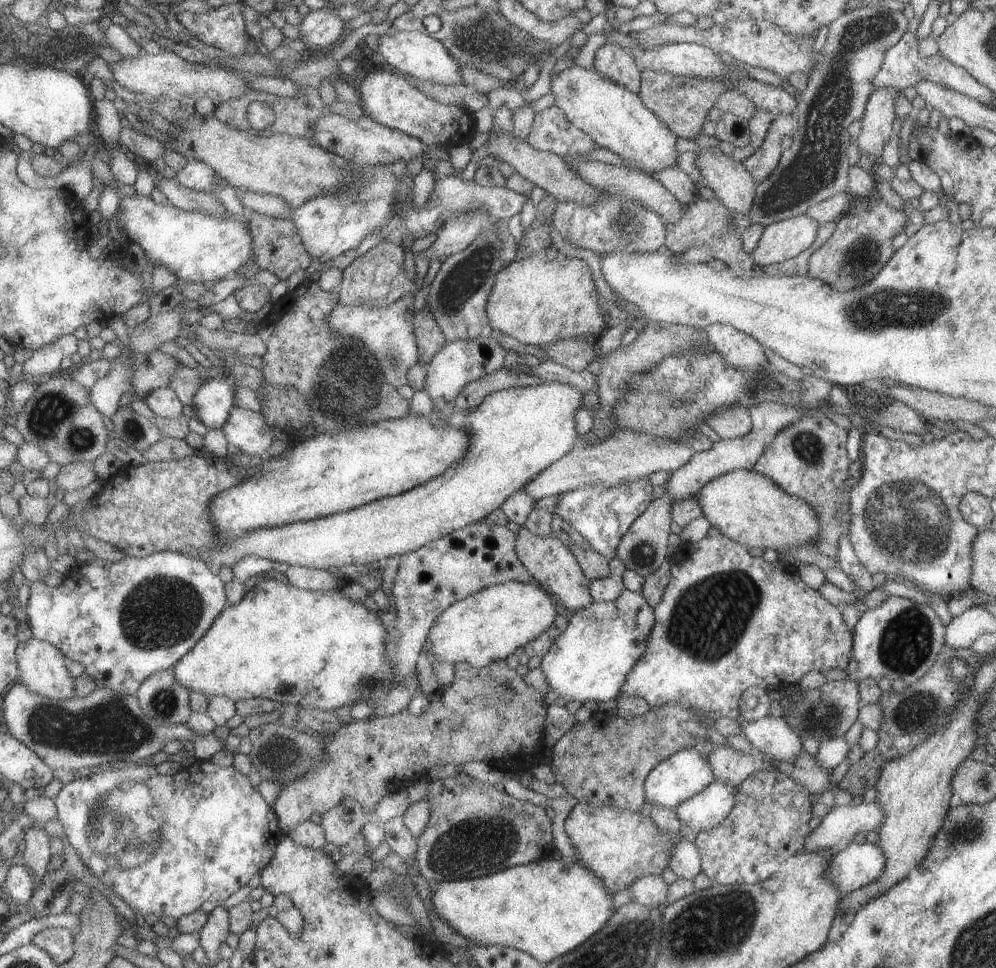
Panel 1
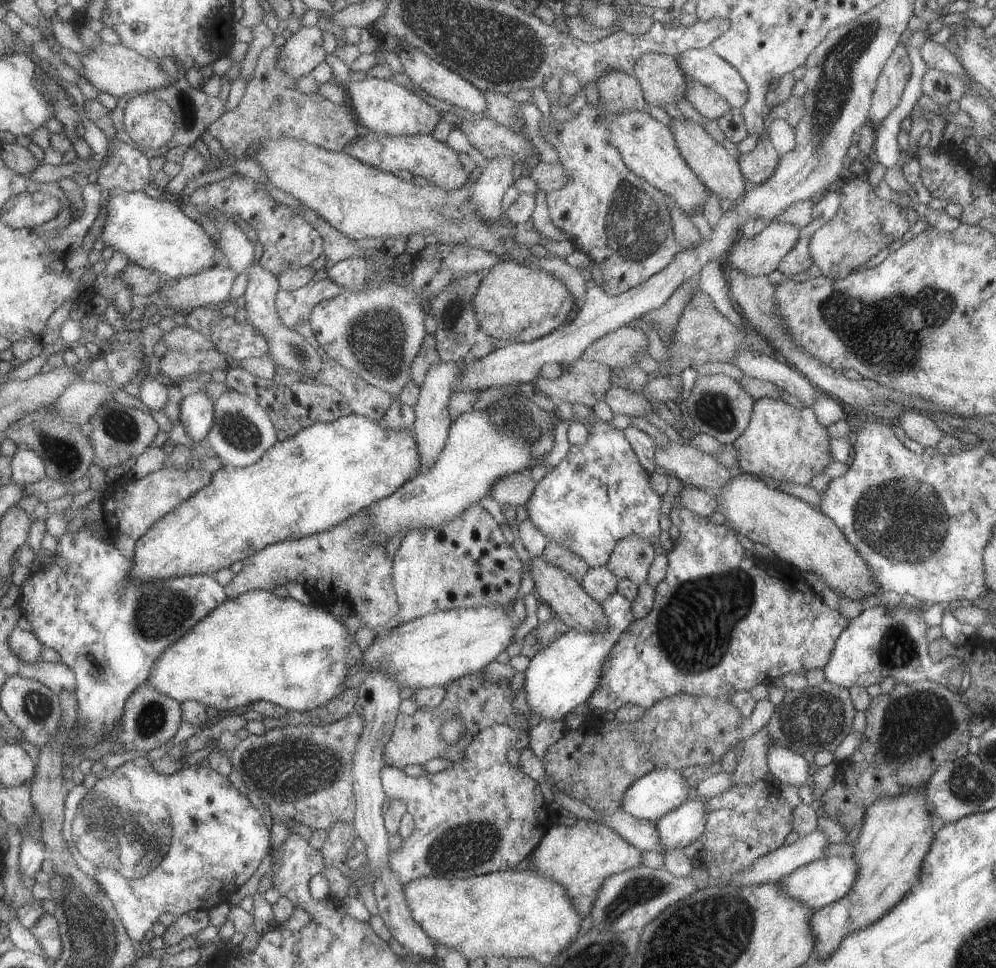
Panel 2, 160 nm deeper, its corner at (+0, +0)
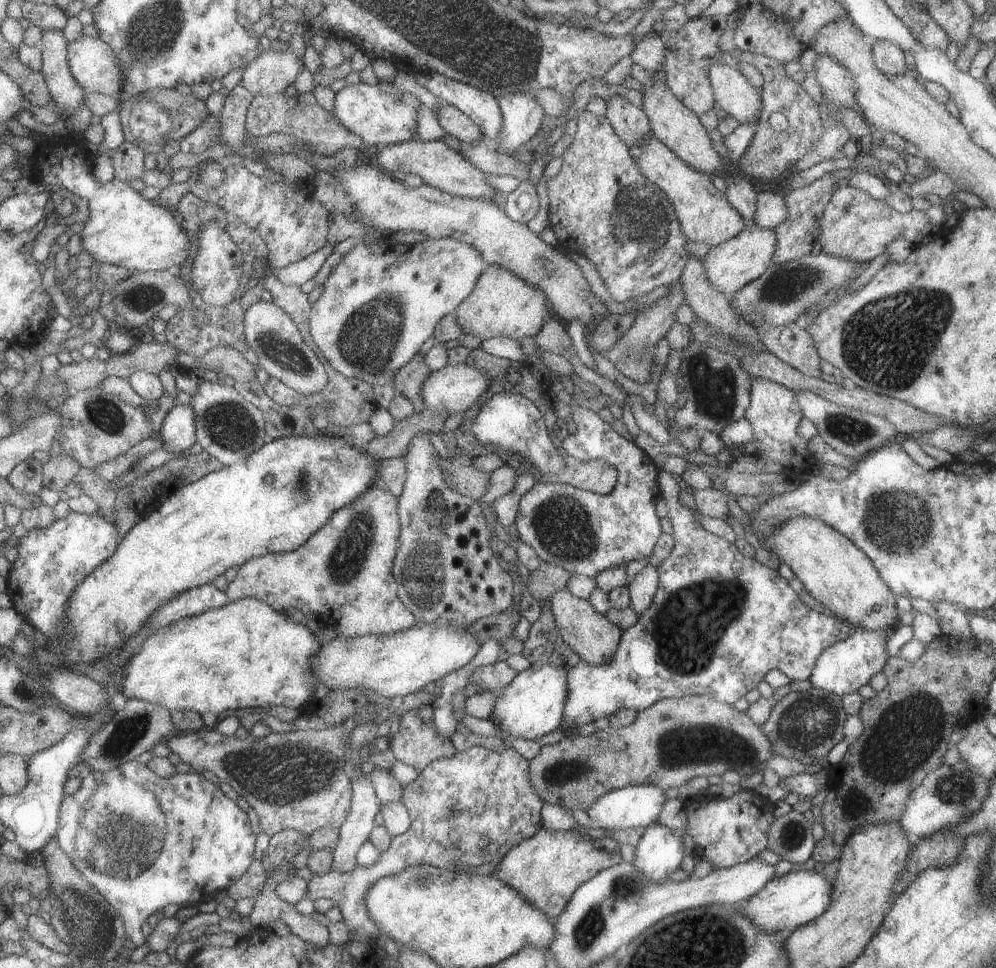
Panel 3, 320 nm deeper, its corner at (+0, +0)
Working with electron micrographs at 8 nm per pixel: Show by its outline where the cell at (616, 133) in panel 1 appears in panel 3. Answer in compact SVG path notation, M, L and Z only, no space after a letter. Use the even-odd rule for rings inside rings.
M651 134L645 136L645 140L639 140L637 147L640 154L635 164L639 172L669 198L686 240L713 247L721 244L723 240L737 236L745 229L745 222L741 220L741 216L728 205L721 192L713 187L710 177L690 168Z

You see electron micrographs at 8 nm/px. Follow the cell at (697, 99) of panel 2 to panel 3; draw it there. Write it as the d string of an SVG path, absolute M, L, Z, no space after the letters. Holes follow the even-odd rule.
M697 16L681 24L671 34L664 35L664 80L667 89L690 112L699 116L715 106L713 92L706 80L707 70L713 64L725 64L717 45L717 38L723 34L727 16Z

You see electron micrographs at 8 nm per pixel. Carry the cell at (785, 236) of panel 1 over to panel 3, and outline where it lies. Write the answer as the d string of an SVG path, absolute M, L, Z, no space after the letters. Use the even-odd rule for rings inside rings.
M757 227L752 231L741 230L737 236L723 240L717 246L710 247L701 259L709 284L713 284L713 288L717 292L725 294L741 290L745 284L749 284L761 276L772 264L771 256L773 256L775 244L777 244L777 236L772 229Z

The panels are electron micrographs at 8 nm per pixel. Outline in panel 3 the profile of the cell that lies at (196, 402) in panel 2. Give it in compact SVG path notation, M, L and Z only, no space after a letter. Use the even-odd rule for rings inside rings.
M177 403L171 413L167 414L159 437L163 441L163 448L175 455L180 451L189 450L193 444L198 443L197 420L193 406L190 403Z

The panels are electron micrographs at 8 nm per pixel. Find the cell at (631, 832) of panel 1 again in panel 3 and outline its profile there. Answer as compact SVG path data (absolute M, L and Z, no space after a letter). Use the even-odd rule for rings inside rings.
M539 828L534 836L513 846L497 865L492 874L501 882L509 884L527 904L545 912L549 919L556 920L565 910L573 892L587 880L596 876L601 870L619 864L621 854L617 853L617 845L613 840L607 840L607 848L602 848L597 840L581 840L575 834Z

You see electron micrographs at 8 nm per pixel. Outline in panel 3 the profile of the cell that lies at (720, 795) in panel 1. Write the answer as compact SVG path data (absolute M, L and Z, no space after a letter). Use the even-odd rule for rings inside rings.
M658 824L645 828L634 848L633 866L653 884L661 884L680 866L684 856L683 839L673 829Z

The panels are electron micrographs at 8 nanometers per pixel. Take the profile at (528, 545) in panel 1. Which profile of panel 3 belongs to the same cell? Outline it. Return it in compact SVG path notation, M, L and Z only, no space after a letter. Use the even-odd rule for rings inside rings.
M567 588L555 590L544 605L550 610L564 645L571 648L582 662L591 665L607 664L619 644L621 628L597 612L586 599L573 596Z

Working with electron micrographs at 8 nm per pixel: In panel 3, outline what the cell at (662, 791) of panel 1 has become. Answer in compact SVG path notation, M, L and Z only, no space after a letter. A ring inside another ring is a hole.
M637 784L606 792L593 802L591 808L585 810L585 814L593 822L597 820L596 827L603 829L647 827L656 822L666 800L665 789L661 788L659 784Z

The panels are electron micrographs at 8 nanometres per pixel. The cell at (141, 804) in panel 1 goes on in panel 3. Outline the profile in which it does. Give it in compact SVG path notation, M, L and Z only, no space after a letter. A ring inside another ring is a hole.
M133 760L131 763L121 764L121 766L117 766L108 772L88 772L84 774L81 783L82 785L76 793L71 794L71 796L66 795L64 798L57 839L60 840L63 848L74 858L74 866L80 871L84 880L92 884L111 907L115 908L116 912L119 912L123 922L125 922L128 938L132 941L135 949L143 948L143 944L147 942L147 938L145 938L145 934L141 930L141 924L147 922L148 916L153 915L154 912L161 913L163 908L169 906L169 904L183 908L186 905L200 904L211 899L214 891L219 889L223 892L229 886L235 884L249 870L251 862L255 860L253 859L253 854L255 854L255 842L257 842L255 839L257 835L253 834L253 830L251 830L251 822L249 822L247 812L241 810L236 802L231 800L219 788L219 784L215 786L199 772L180 773L170 778L164 778L159 776L157 772L153 772L148 764L143 764L139 760Z

